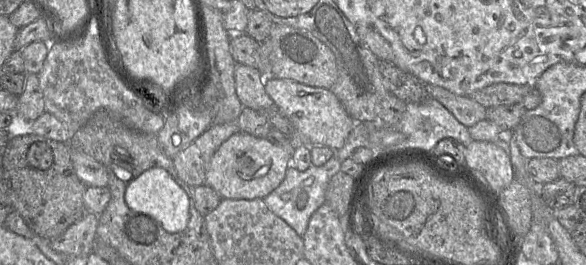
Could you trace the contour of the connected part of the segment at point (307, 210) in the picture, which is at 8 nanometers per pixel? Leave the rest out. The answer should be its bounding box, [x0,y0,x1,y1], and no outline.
[263,152,341,236]

